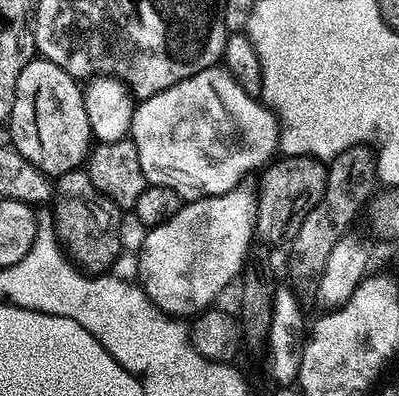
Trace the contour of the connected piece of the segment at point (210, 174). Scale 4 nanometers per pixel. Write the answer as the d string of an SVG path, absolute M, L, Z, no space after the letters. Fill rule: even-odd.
M224 66L207 68L198 74L194 74L190 78L180 80L176 84L171 84L166 90L153 92L150 98L139 101L134 109L135 114L130 139L132 139L134 146L138 150L138 162L142 162L142 174L144 175L145 181L149 185L157 184L163 188L174 190L180 196L181 201L184 202L224 194L224 192L229 191L247 177L252 172L250 170L256 167L259 169L261 166L267 165L278 152L279 129L276 123L276 116L257 97L248 94L235 78L229 75L228 69Z

